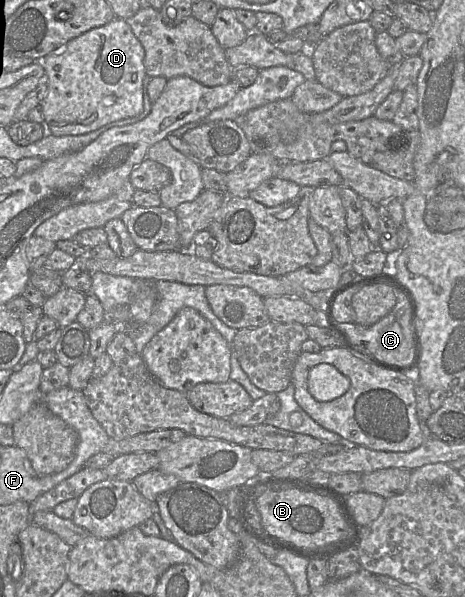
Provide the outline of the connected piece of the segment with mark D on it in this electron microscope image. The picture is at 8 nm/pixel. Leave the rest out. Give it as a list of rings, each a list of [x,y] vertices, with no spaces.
[[[115,17],[42,59],[48,91],[41,101],[44,124],[54,136],[82,135],[143,111],[145,51],[126,20]]]

